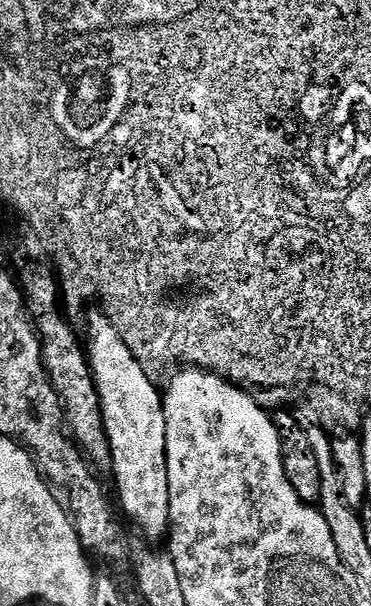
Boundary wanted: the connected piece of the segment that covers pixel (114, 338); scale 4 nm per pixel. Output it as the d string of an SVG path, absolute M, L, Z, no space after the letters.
M99 313L88 322L86 353L100 397L105 434L112 449L110 474L116 477L115 497L122 514L124 509L123 517L128 517L145 534L145 539L160 538L163 534L165 537L170 530L170 480L166 468L164 399L148 379L149 371L133 356L130 348L126 348L113 319L107 313Z

